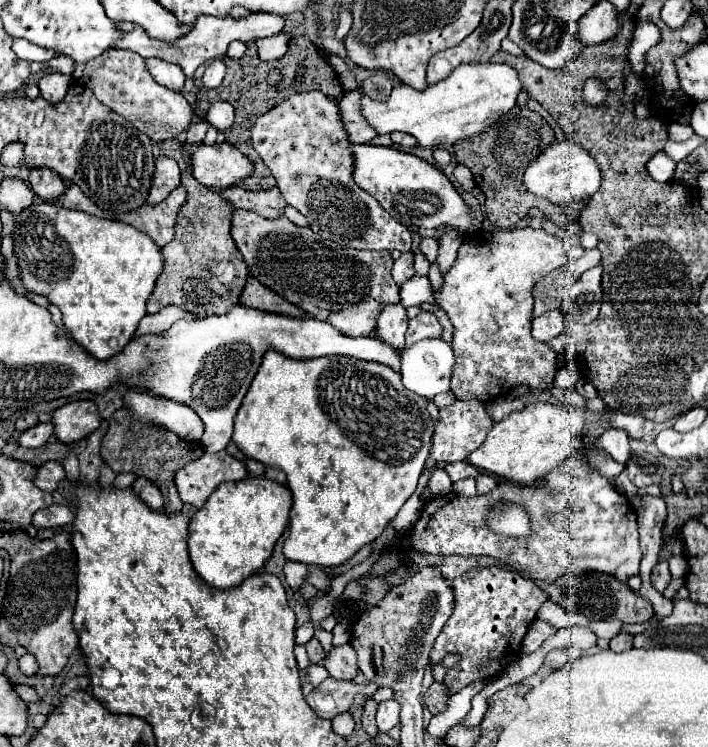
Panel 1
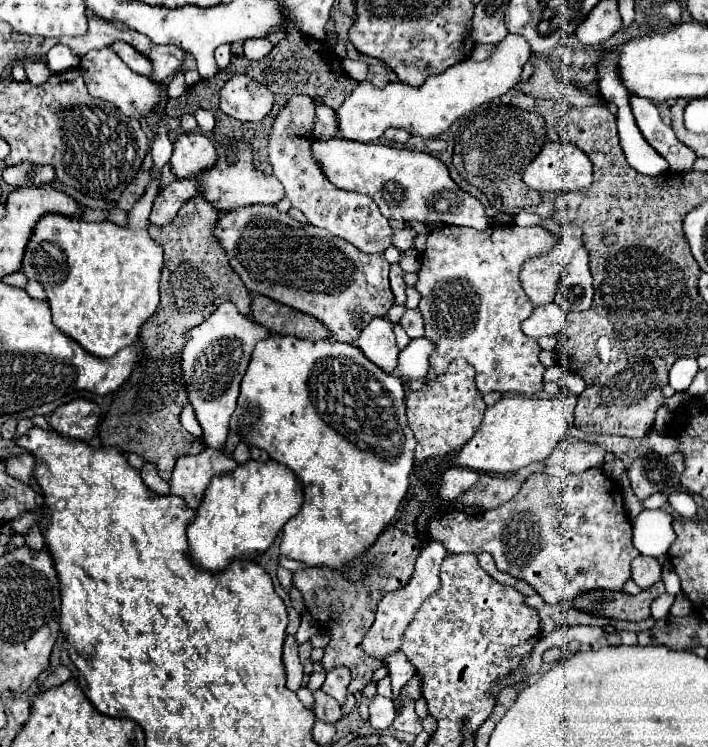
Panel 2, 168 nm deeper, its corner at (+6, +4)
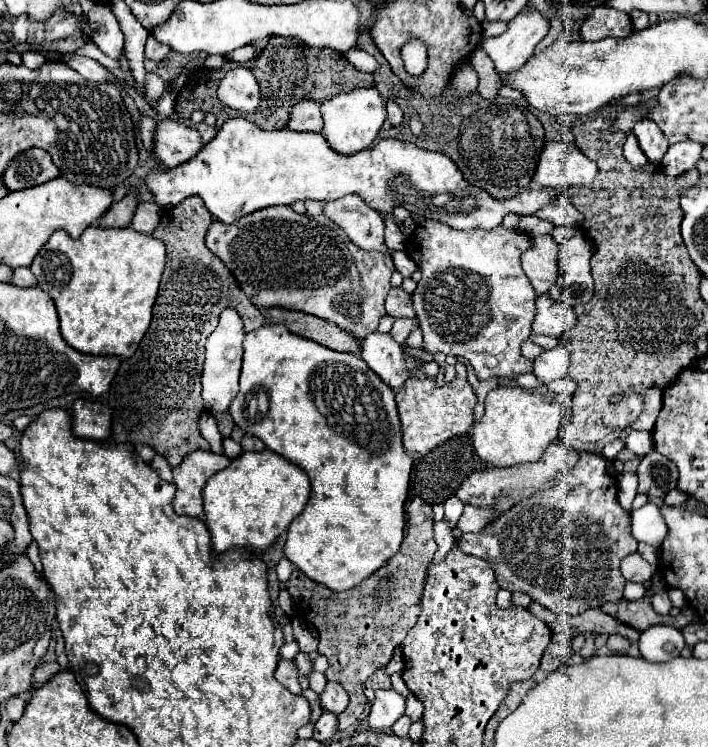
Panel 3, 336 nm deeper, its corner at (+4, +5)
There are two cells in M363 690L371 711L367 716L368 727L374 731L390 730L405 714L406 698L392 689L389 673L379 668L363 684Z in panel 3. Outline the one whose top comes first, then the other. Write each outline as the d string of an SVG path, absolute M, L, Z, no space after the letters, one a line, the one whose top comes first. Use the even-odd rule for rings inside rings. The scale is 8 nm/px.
M384 667L377 669L363 684L364 694L368 703L372 703L374 692L378 689L392 689L390 675Z
M378 689L370 705L368 727L374 731L390 730L397 719L405 714L406 698L393 689Z

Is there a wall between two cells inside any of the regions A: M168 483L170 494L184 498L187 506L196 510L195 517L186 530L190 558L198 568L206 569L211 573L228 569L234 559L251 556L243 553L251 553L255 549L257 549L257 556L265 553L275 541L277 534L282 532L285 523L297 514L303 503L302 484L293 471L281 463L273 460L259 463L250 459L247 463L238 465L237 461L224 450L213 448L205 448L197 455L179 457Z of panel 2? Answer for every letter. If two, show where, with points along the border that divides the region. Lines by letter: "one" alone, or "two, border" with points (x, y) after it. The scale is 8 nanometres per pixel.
A: two, border (238, 466), (229, 472), (216, 475), (208, 483), (202, 494), (200, 505), (196, 510)

